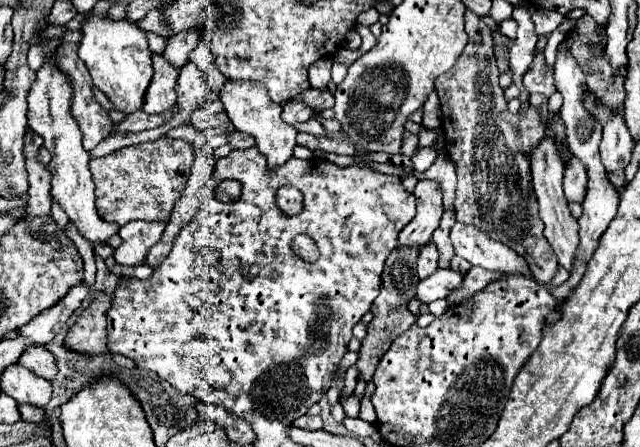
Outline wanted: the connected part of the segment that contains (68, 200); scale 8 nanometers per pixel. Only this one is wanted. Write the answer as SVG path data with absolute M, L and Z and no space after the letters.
M55 54L47 58L47 62L37 70L37 80L29 90L29 128L35 130L43 138L43 148L49 150L53 156L49 162L51 170L51 196L69 216L69 222L79 230L79 234L95 248L95 244L107 244L107 240L119 232L115 222L105 222L97 216L95 208L95 184L91 180L91 172L87 168L89 154L81 144L81 130L77 122L71 118L69 104L71 104L71 86L69 80L57 70Z

